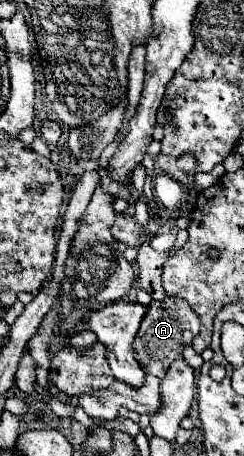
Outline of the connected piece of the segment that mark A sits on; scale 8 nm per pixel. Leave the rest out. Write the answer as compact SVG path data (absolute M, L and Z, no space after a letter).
M166 297L160 303L152 301L140 323L140 329L138 329L136 341L134 341L134 349L138 353L138 361L140 361L142 369L146 373L152 373L162 379L166 369L176 359L182 357L184 347L192 343L192 339L198 335L198 331L200 331L200 319L192 311L192 307L188 307L188 303L184 303L184 299Z

